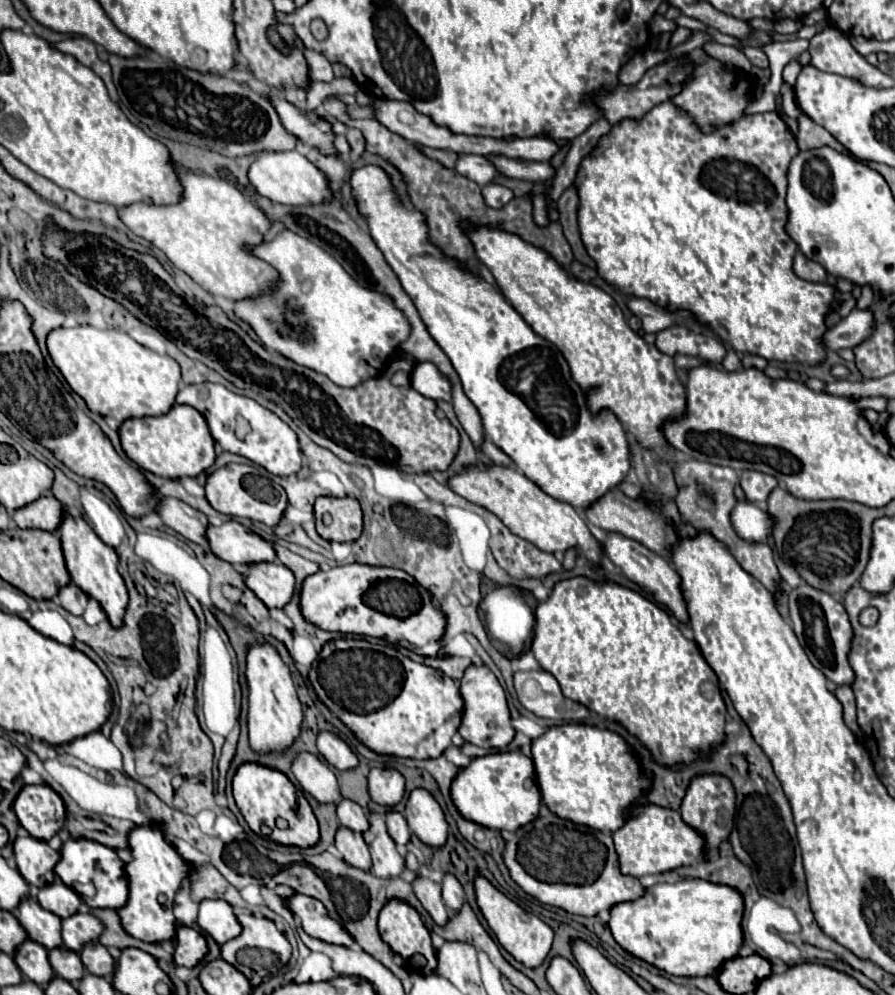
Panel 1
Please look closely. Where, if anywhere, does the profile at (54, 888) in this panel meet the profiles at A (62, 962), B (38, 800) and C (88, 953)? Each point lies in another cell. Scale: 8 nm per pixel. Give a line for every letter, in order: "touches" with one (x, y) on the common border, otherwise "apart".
A: apart
B: apart
C: apart

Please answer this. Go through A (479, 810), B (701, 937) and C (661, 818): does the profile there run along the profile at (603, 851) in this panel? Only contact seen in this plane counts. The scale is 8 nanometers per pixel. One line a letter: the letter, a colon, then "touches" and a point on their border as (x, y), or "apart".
A: touches (530, 821)
B: touches (627, 900)
C: touches (618, 859)

